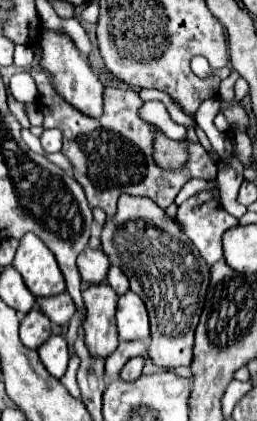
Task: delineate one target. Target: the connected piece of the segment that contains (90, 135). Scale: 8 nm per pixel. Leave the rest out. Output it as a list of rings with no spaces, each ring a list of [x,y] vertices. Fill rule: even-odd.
[[[39,67],[31,69],[31,75],[39,89],[39,107],[45,115],[43,127],[57,127],[63,133],[63,155],[73,163],[73,177],[83,187],[91,207],[103,207],[107,217],[115,215],[117,199],[121,193],[127,195],[147,195],[161,209],[169,207],[181,187],[193,179],[215,179],[217,165],[211,161],[207,151],[199,143],[187,141],[191,147],[189,163],[179,171],[163,171],[155,167],[153,161],[153,127],[151,123],[139,119],[137,111],[143,105],[139,95],[131,87],[111,87],[107,85],[103,91],[103,115],[89,117],[75,107],[71,107],[53,87],[51,75]]]

